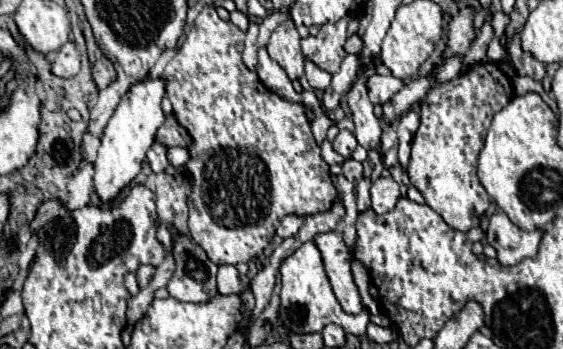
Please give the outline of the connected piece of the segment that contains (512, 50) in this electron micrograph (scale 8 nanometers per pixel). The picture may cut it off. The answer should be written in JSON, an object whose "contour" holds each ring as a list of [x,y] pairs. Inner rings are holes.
{"contour":[[[519,35],[513,37],[513,43],[509,47],[509,55],[511,55],[517,75],[525,75],[535,81],[541,81],[545,77],[545,65],[539,63],[535,57],[529,57],[529,53],[523,53],[521,43],[519,43]]]}

